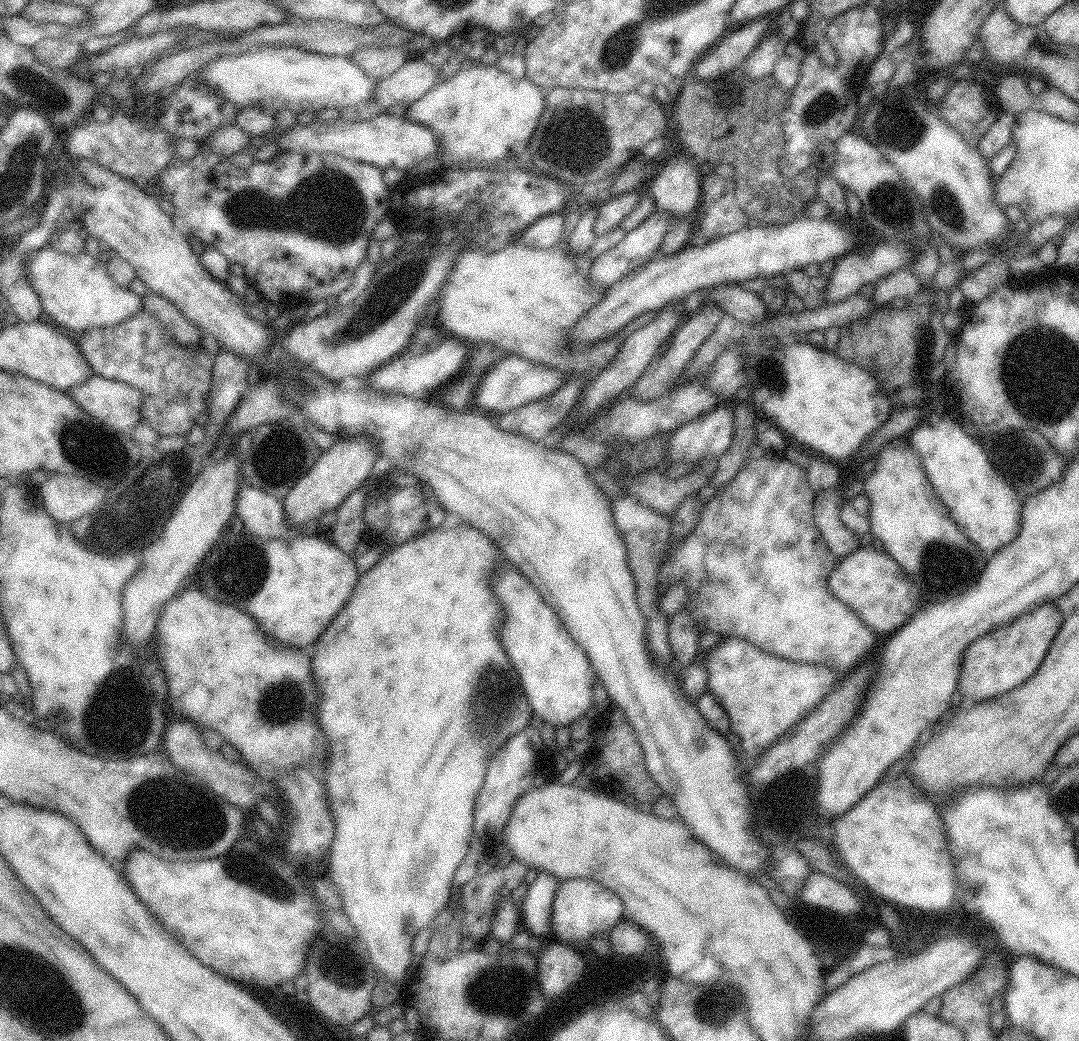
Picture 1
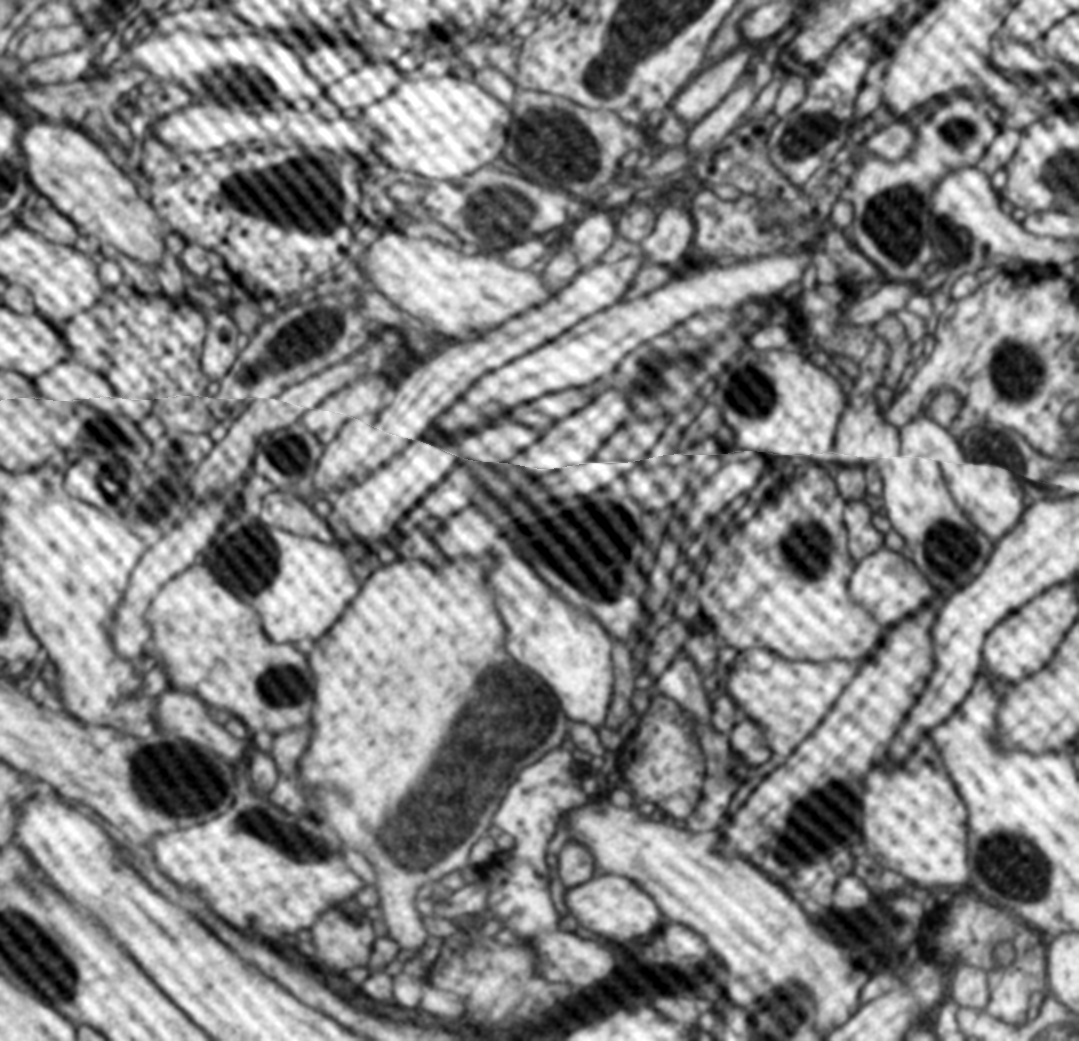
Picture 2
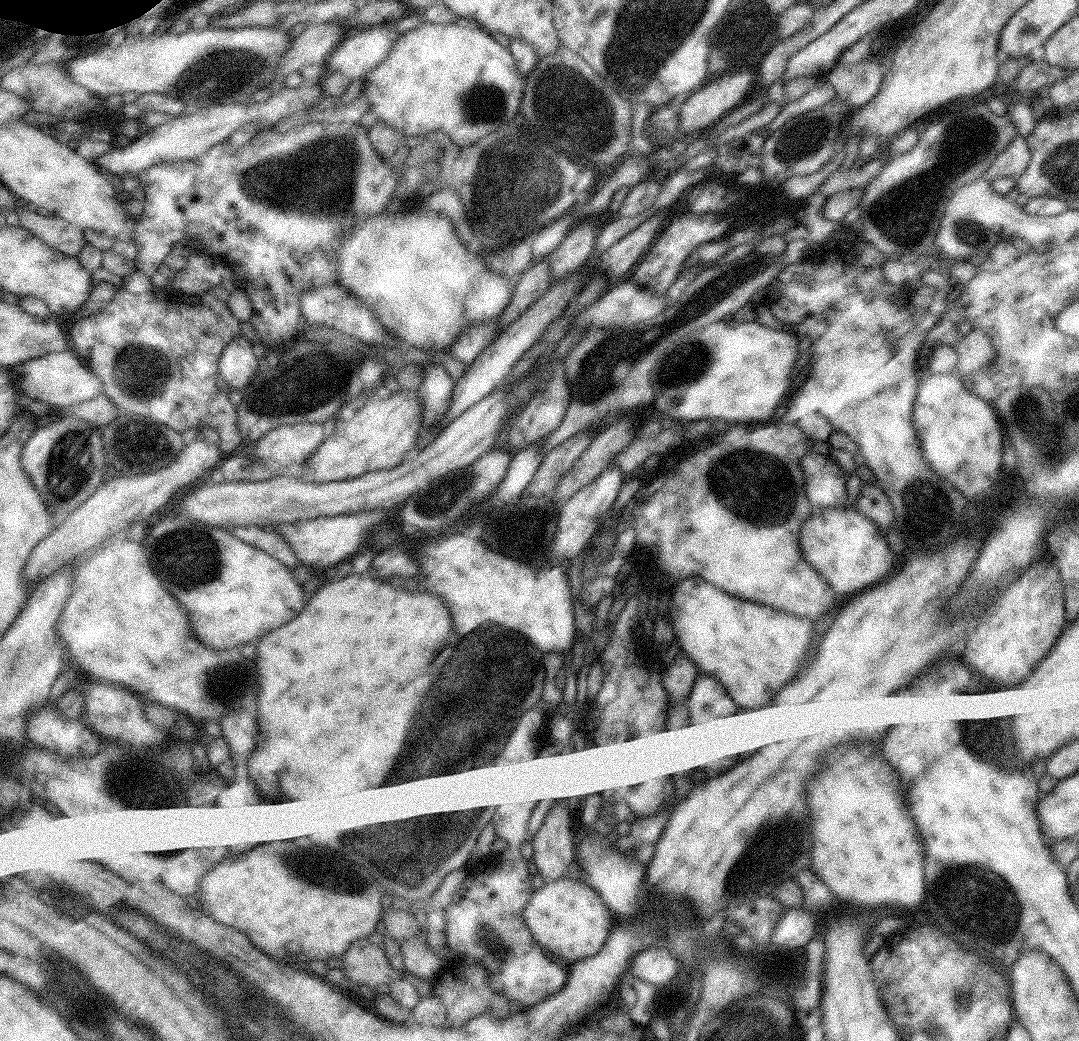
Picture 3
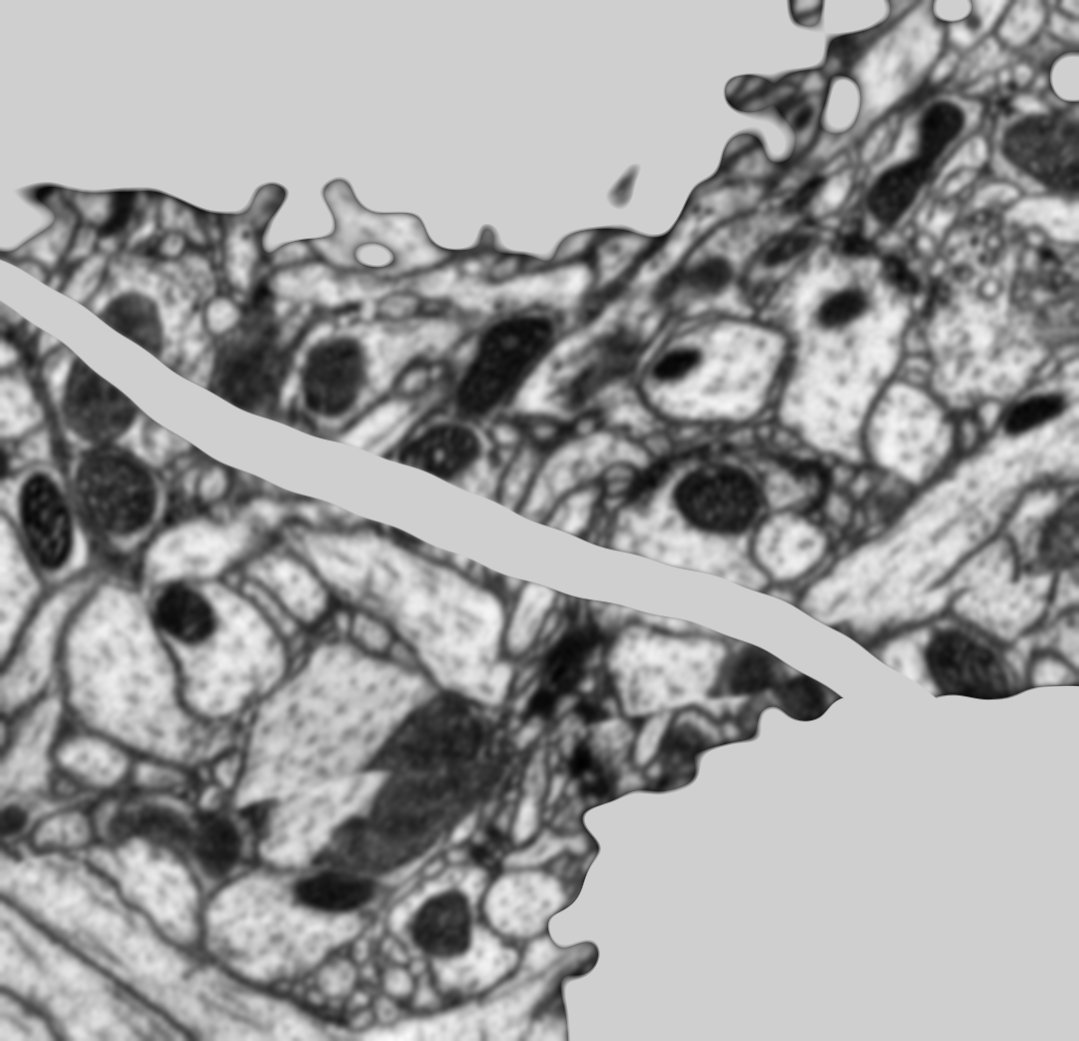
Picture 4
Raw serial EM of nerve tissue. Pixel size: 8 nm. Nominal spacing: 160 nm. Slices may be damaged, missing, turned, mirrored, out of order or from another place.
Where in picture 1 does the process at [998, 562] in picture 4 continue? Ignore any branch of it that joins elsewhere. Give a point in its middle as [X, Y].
[999, 661]

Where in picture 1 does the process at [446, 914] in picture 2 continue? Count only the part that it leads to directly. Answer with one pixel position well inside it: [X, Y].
[477, 912]

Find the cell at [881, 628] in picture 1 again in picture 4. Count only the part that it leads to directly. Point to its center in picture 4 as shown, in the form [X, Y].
[787, 546]

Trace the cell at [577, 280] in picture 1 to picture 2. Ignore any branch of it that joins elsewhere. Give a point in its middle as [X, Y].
[451, 293]

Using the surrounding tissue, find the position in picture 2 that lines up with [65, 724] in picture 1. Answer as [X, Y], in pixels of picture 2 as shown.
[77, 696]

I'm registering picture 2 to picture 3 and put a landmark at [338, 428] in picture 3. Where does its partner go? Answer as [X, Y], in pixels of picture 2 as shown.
[321, 389]

